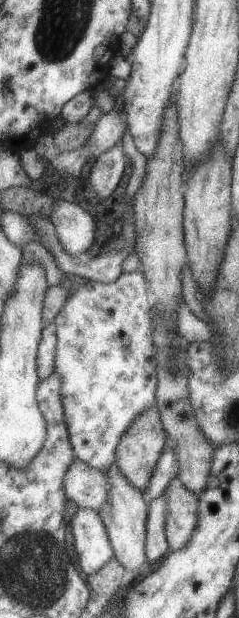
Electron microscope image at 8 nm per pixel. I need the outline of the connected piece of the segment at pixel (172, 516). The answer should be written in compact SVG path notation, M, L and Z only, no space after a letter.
M173 476L164 489L164 534L170 551L183 547L196 524L197 498Z

